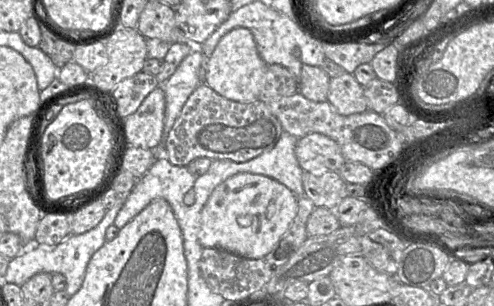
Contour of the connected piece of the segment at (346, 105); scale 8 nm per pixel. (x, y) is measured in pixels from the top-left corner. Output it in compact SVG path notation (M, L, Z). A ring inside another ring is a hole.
M347 72L330 79L327 101L337 113L344 116L367 110L363 87L353 74Z

